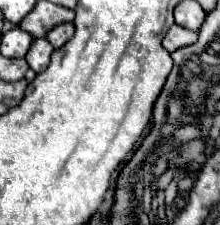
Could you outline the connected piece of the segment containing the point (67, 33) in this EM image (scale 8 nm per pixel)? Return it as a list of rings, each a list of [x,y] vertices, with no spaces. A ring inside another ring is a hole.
[[[66,22],[66,24],[54,26],[54,28],[46,34],[46,40],[48,40],[54,48],[60,48],[60,46],[64,46],[72,36],[74,36],[74,24],[72,24],[72,22]]]

